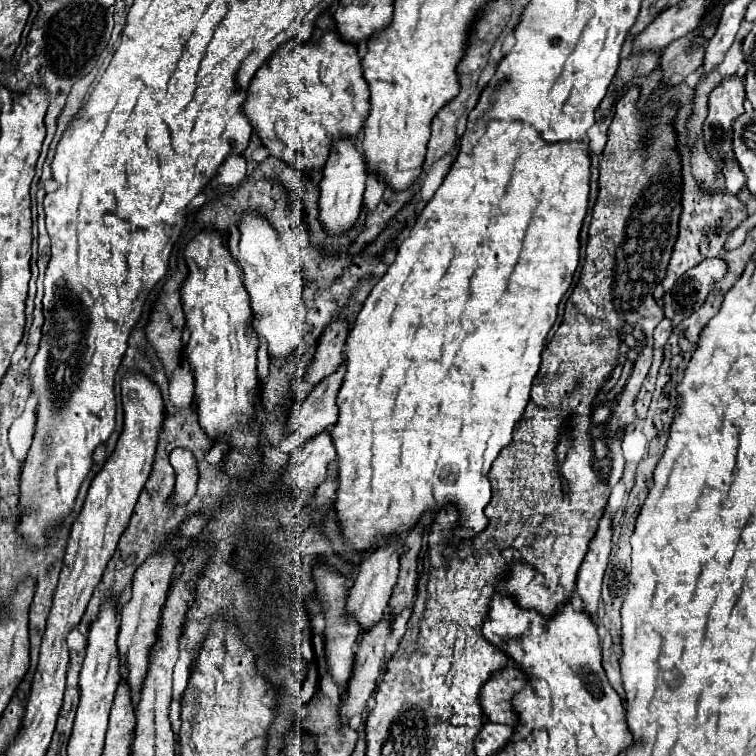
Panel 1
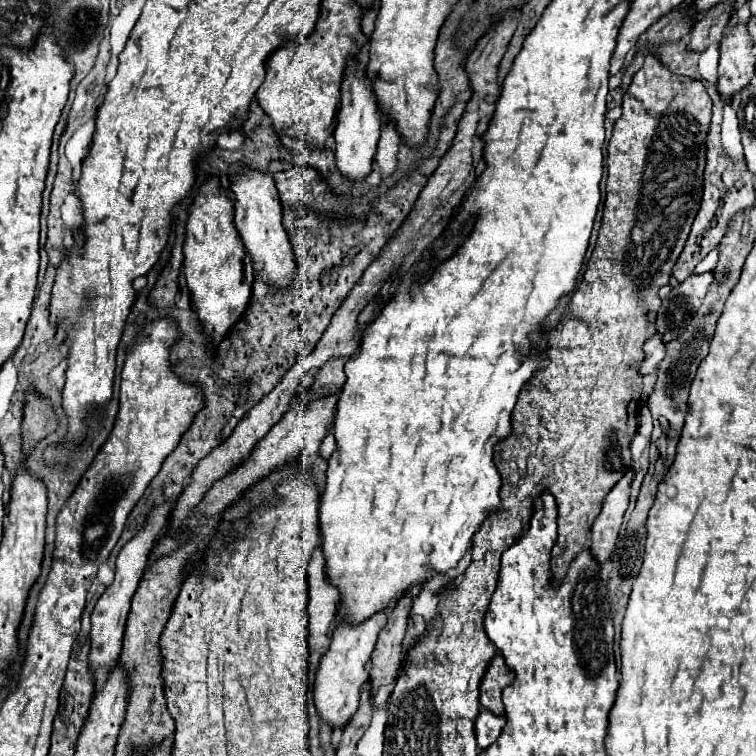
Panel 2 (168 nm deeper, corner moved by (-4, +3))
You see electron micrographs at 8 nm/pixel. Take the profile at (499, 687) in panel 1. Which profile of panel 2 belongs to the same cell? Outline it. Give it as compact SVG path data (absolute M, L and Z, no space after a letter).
M495 654L495 658L491 660L491 664L481 680L481 688L479 688L481 690L481 696L479 696L481 706L497 716L503 716L505 708L501 702L501 692L513 680L515 680L515 672L505 664L501 654Z

